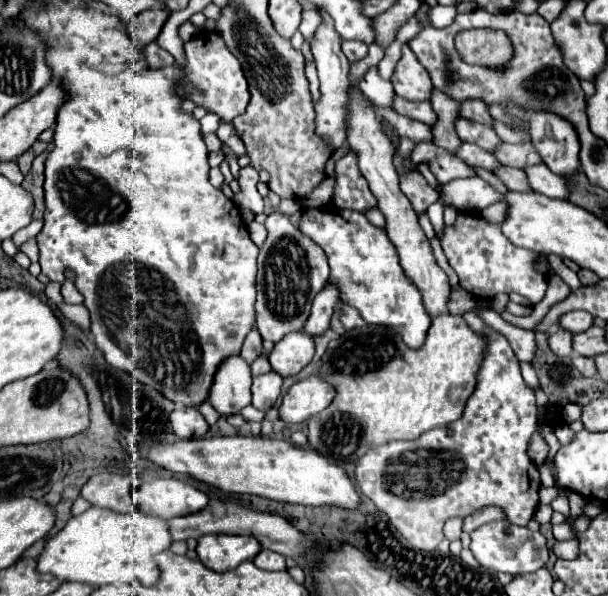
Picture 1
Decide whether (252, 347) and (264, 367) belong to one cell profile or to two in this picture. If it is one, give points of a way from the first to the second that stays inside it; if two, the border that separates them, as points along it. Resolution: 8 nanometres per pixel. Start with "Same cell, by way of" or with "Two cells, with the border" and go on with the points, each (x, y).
Two cells, with the border (251, 364), (254, 362), (254, 359), (258, 357), (258, 355), (266, 353)

